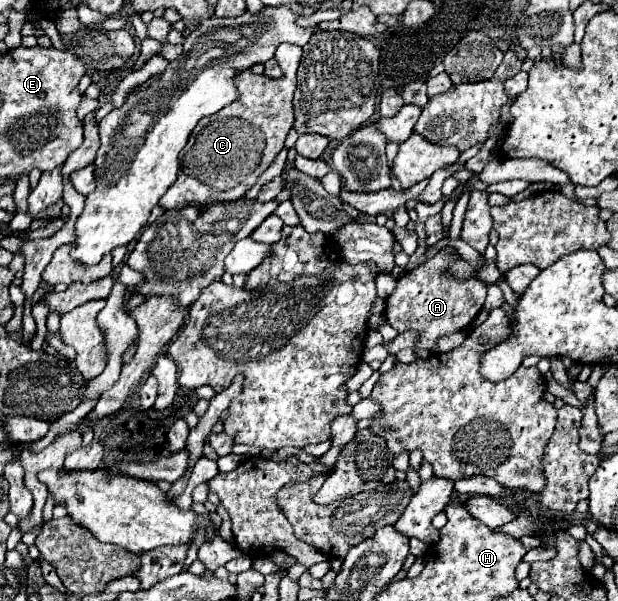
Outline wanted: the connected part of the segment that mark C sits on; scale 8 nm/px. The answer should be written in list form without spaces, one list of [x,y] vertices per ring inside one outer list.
[[[282,43],[275,52],[283,76],[274,80],[244,70],[236,76],[240,98],[224,106],[214,116],[202,118],[188,138],[188,146],[180,152],[180,174],[168,192],[160,198],[164,210],[184,206],[210,206],[212,202],[234,202],[250,190],[260,174],[274,162],[292,128],[292,94],[296,90],[296,70],[302,48]]]

